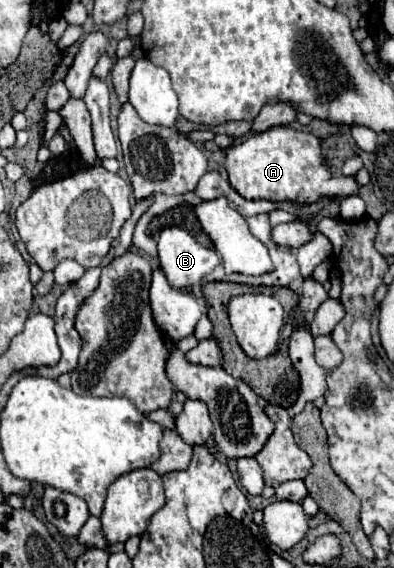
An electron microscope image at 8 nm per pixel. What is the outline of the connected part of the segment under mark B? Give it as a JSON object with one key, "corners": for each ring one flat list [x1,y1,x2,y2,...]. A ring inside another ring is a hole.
{"corners":[[167,227,157,241,159,267,175,289,191,289,215,269,219,257,213,249,199,245,187,231]]}

